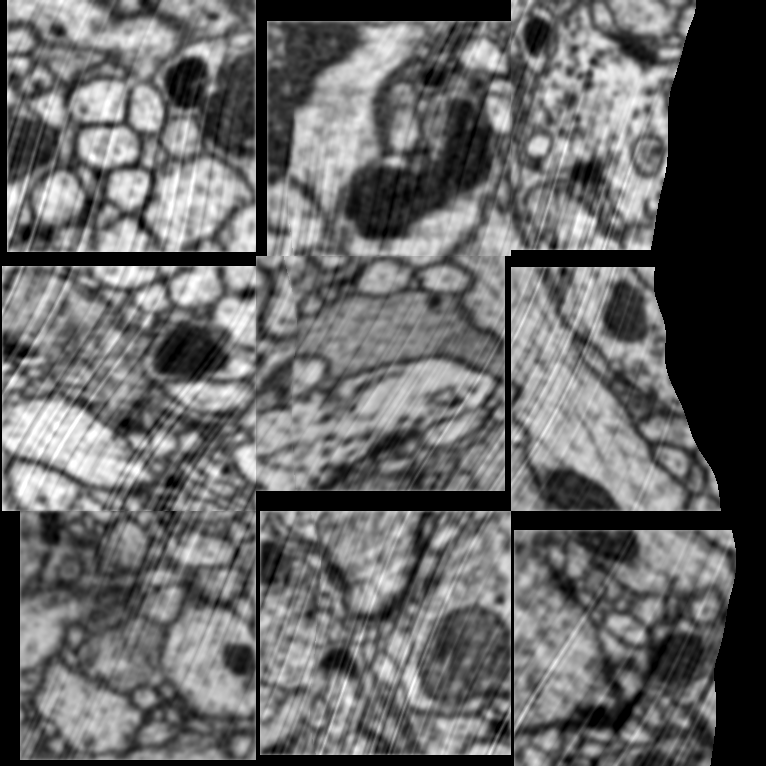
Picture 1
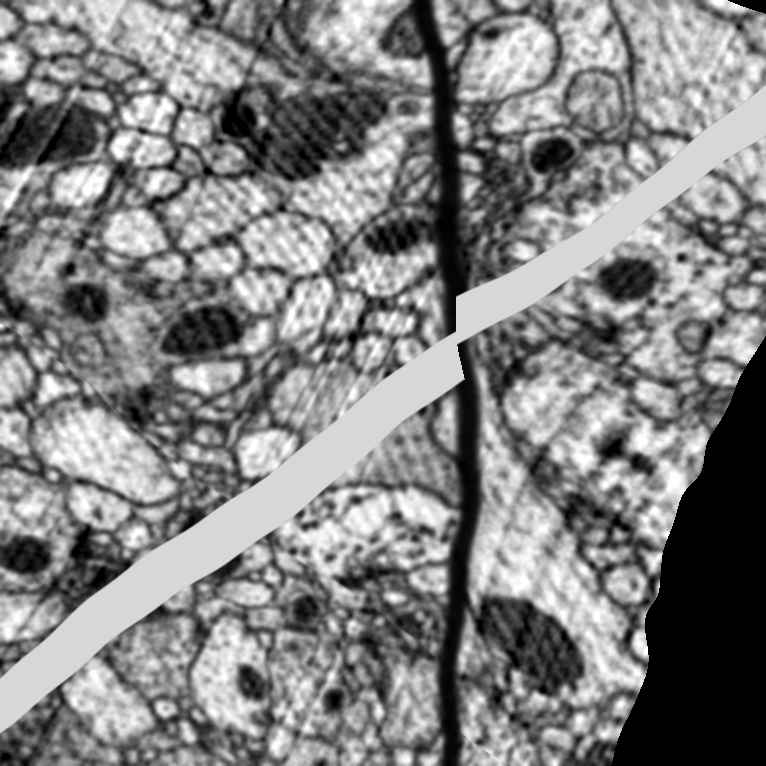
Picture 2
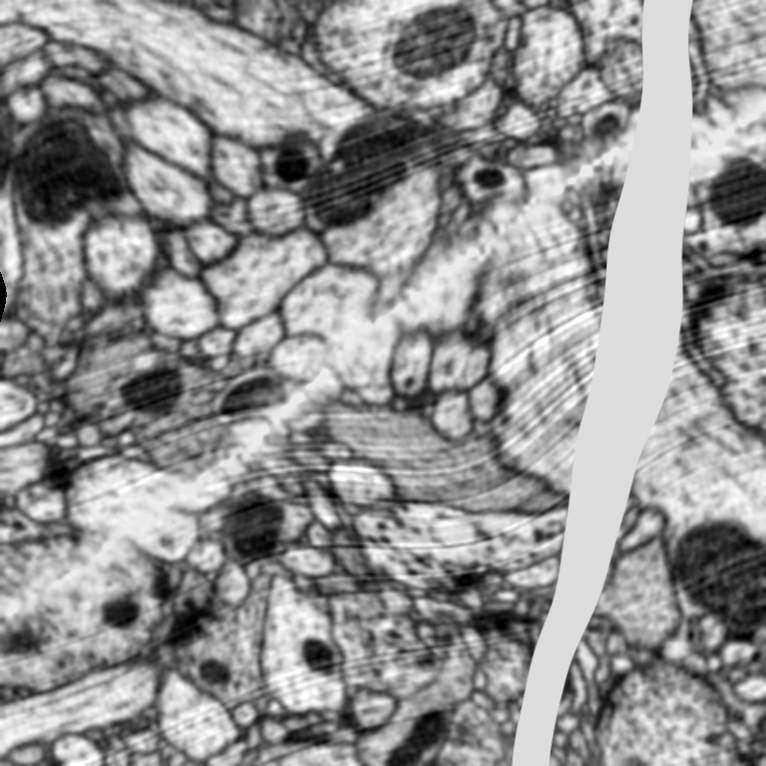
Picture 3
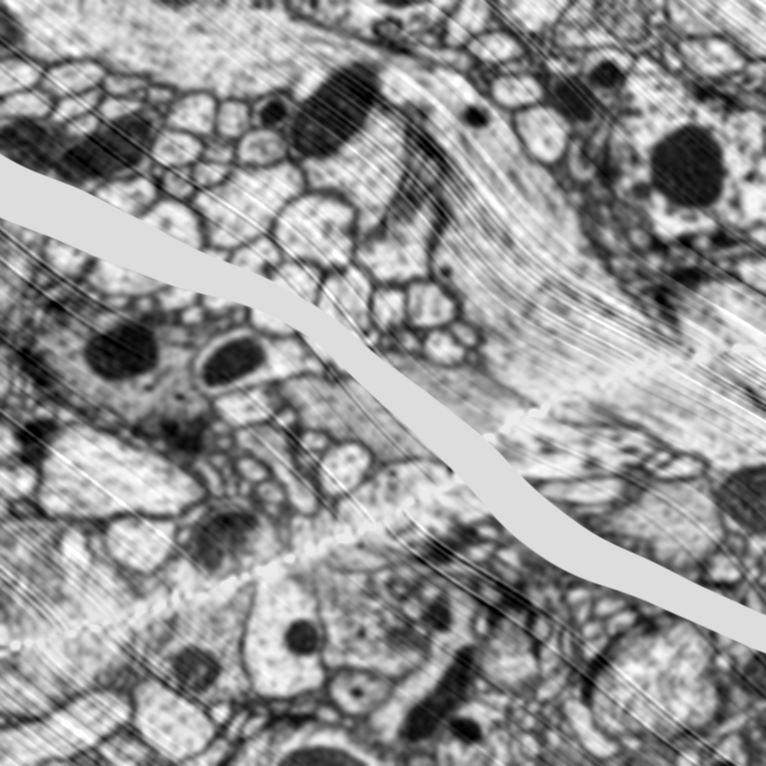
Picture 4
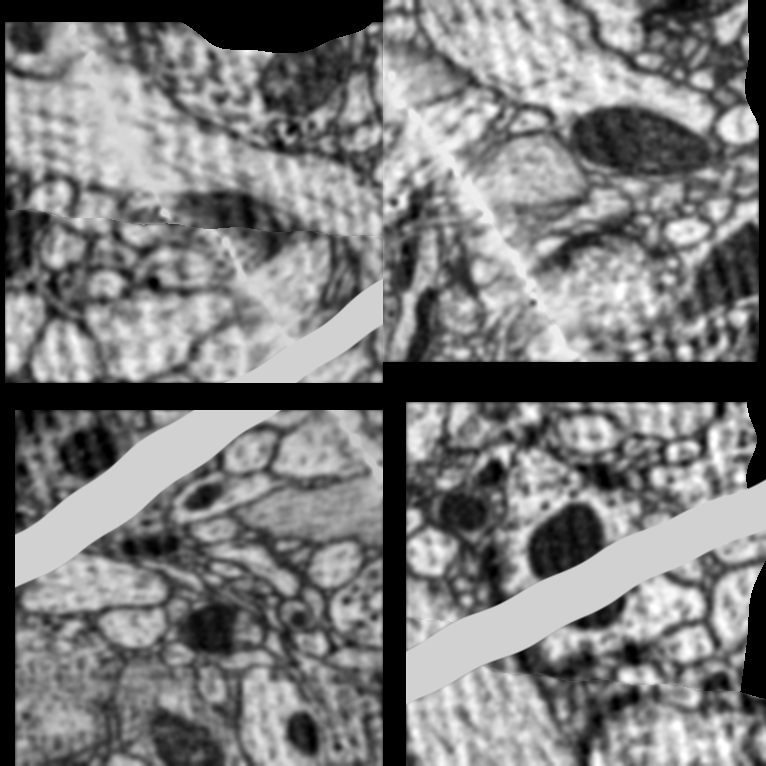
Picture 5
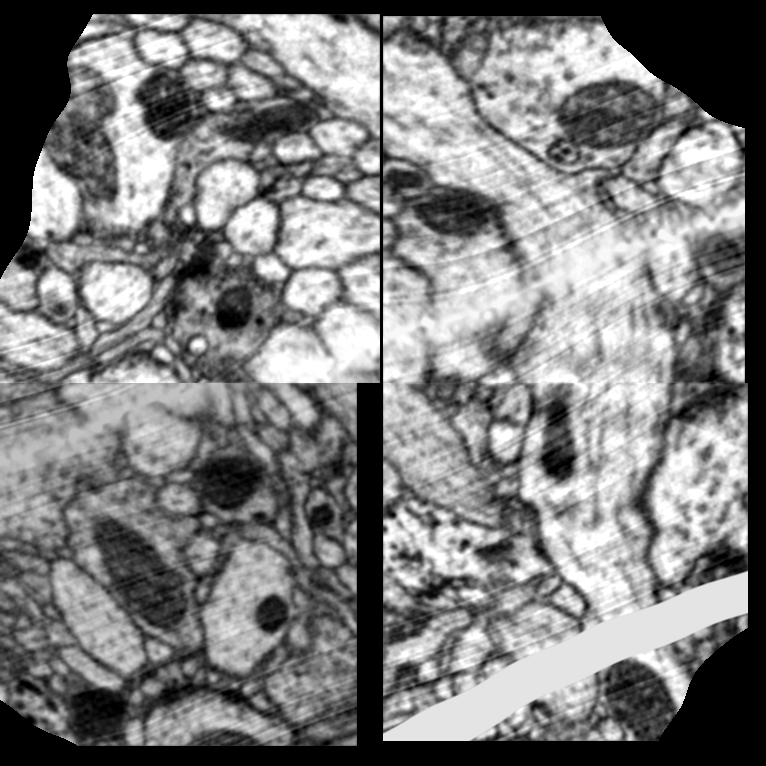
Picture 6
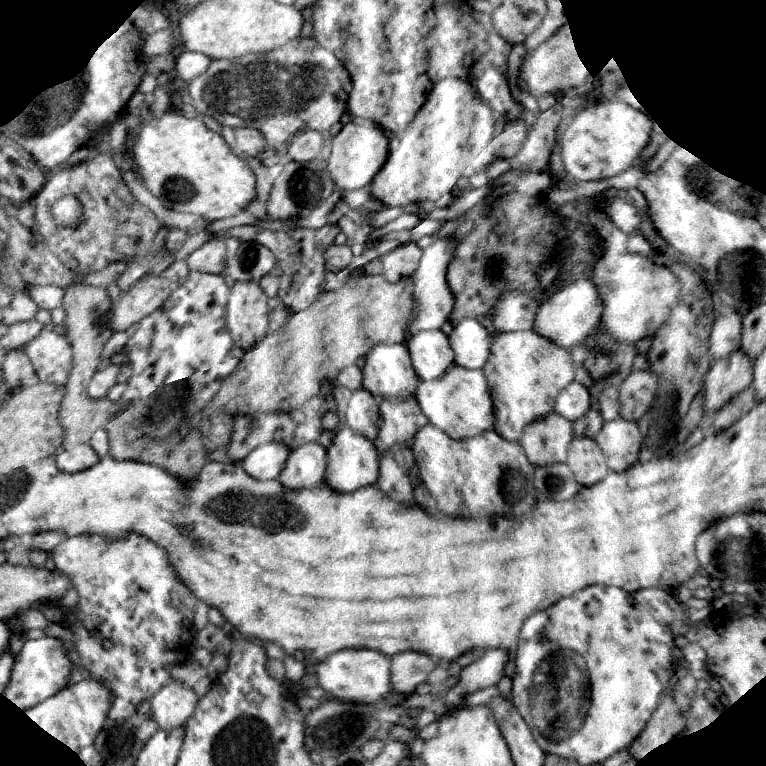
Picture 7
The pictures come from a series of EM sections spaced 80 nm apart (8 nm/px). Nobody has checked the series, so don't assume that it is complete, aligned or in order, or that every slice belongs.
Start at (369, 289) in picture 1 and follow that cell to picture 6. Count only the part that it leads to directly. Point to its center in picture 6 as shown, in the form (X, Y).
(505, 441)

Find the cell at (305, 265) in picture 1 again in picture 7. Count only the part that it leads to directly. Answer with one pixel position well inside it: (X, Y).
(389, 372)

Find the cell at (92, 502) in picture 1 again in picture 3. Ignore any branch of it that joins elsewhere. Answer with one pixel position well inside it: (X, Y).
(207, 556)

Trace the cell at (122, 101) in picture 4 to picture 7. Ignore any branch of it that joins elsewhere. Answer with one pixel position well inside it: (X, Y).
(725, 380)

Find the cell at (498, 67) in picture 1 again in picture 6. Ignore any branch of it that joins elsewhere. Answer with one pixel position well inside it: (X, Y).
(626, 194)

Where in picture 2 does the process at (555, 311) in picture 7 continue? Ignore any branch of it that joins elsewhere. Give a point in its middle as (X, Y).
(133, 232)

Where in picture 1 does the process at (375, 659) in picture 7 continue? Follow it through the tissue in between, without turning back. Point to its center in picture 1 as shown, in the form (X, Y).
(504, 115)

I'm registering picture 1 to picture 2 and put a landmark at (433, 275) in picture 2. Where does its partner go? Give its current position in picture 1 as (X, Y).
(452, 238)

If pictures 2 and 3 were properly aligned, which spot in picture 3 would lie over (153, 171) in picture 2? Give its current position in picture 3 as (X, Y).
(202, 227)

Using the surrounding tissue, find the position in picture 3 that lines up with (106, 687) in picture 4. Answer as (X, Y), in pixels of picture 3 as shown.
(119, 671)

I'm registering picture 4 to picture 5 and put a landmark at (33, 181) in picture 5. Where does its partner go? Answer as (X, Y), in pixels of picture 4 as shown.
(177, 100)

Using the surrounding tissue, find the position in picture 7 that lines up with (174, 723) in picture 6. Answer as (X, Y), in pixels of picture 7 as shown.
(114, 54)

